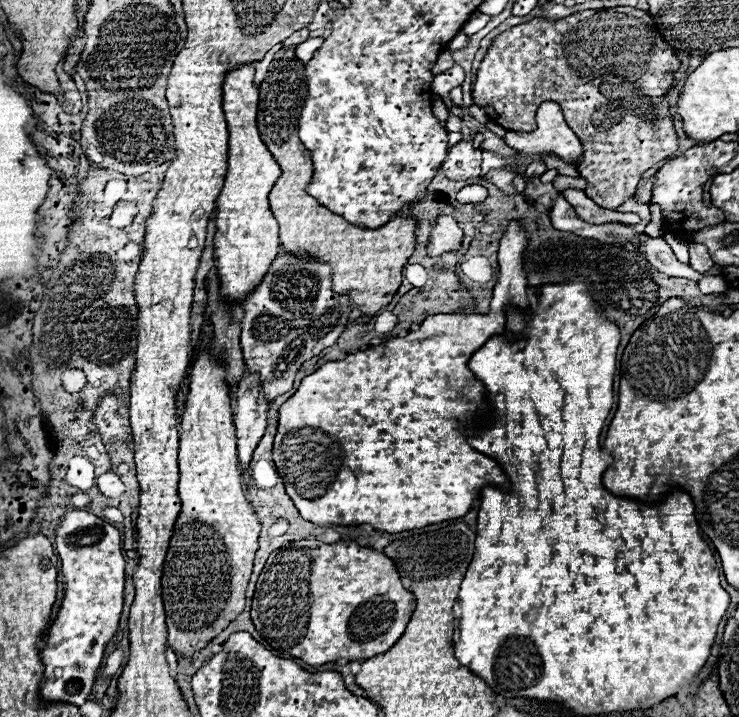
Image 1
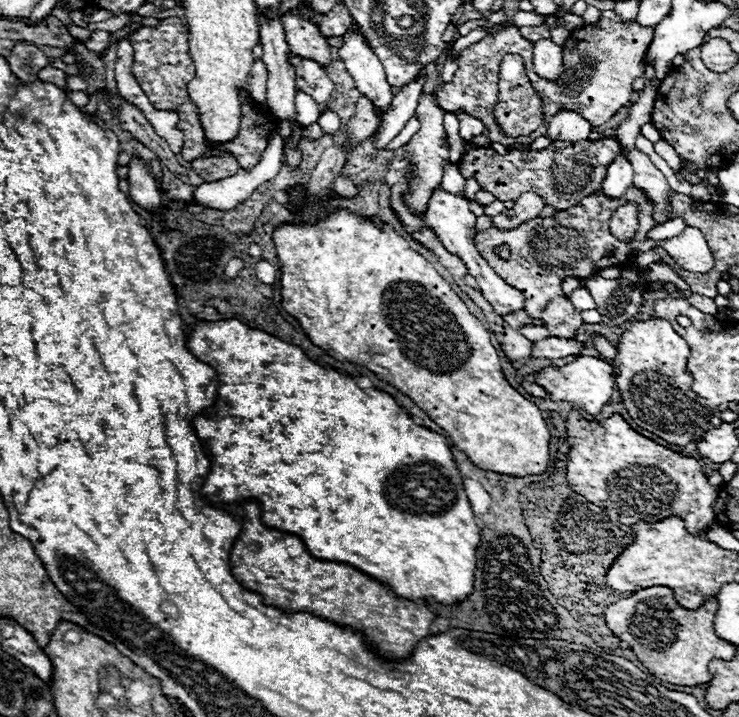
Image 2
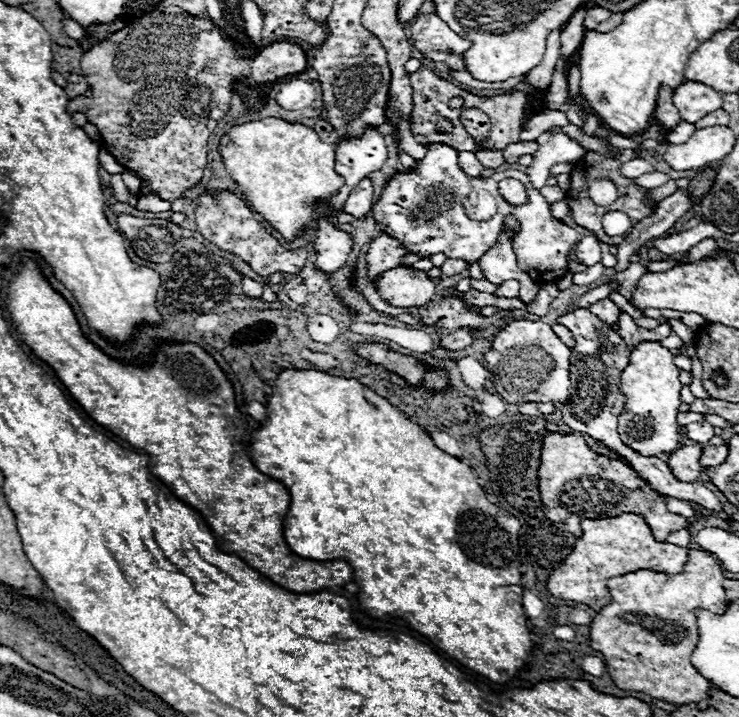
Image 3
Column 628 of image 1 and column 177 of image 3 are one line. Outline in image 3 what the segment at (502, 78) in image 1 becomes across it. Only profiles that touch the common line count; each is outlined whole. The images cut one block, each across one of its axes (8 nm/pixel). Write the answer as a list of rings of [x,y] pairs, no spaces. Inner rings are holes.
[[[168,6],[138,18],[90,48],[82,54],[80,68],[82,76],[92,86],[92,96],[70,100],[68,112],[86,114],[88,122],[100,130],[104,148],[122,166],[126,166],[126,170],[138,174],[142,192],[156,192],[162,200],[174,202],[184,194],[184,190],[202,178],[208,160],[208,136],[216,128],[214,122],[226,114],[230,106],[230,90],[234,90],[236,82],[246,78],[252,88],[260,88],[262,84],[276,82],[278,78],[304,72],[306,54],[300,46],[288,42],[270,44],[254,54],[250,48],[226,40],[214,22],[194,18],[182,8]]]

